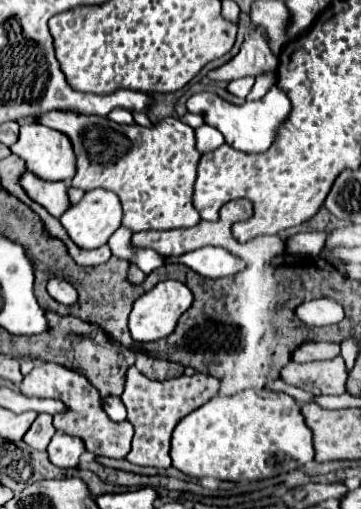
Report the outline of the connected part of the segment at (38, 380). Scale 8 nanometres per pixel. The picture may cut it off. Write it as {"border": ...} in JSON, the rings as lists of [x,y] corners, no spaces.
{"border":[[[36,363],[34,369],[24,375],[24,379],[18,385],[20,393],[32,397],[48,397],[48,399],[60,399],[68,411],[53,416],[53,425],[56,430],[68,435],[79,437],[86,445],[86,451],[98,455],[98,457],[110,457],[110,459],[124,459],[130,451],[130,441],[134,435],[134,429],[128,421],[114,423],[106,411],[102,409],[102,401],[98,391],[88,385],[88,379],[82,373],[76,373],[72,369],[60,367],[56,363]]]}

